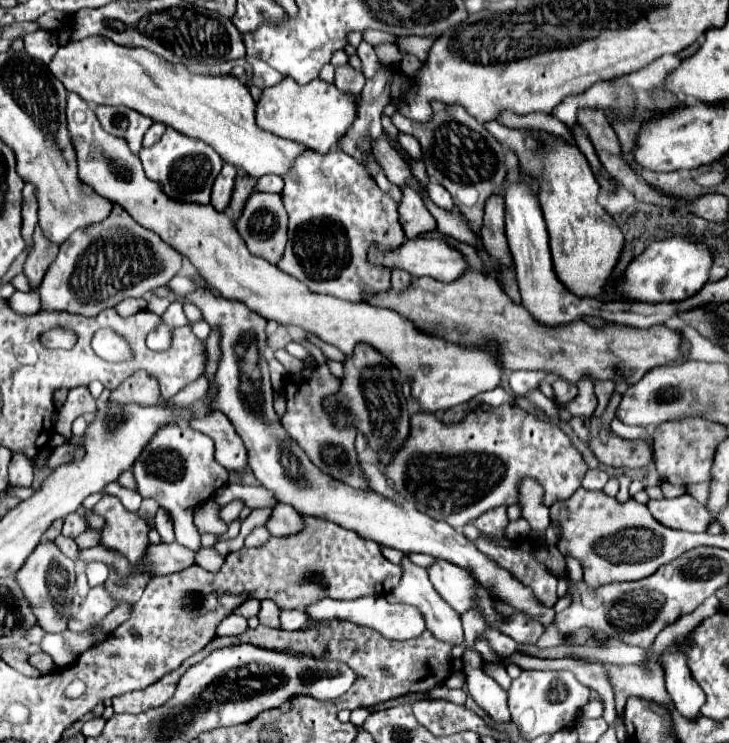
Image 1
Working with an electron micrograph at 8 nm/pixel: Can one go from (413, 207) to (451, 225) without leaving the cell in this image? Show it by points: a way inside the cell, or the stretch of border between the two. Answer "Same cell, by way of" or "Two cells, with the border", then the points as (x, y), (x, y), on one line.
Two cells, with the border (422, 197), (424, 204), (427, 205), (429, 212), (431, 212), (431, 214), (435, 217), (435, 220), (437, 221), (437, 229)

